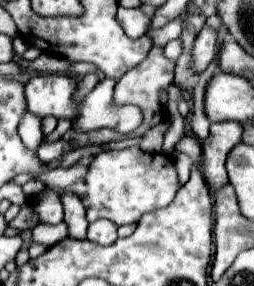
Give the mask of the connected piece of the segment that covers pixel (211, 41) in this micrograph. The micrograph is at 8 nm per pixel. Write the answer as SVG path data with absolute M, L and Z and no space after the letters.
M206 24L196 38L196 44L194 44L194 52L192 52L194 72L196 74L204 72L206 66L214 60L214 54L216 54L216 30Z

